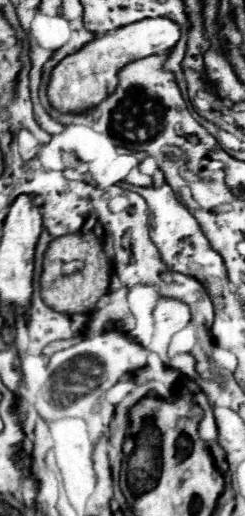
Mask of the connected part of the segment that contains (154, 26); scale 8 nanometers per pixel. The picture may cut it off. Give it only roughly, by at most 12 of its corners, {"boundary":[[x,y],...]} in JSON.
{"boundary":[[170,18],[98,36],[52,72],[54,108],[78,112],[114,90],[118,70],[180,40]]}

